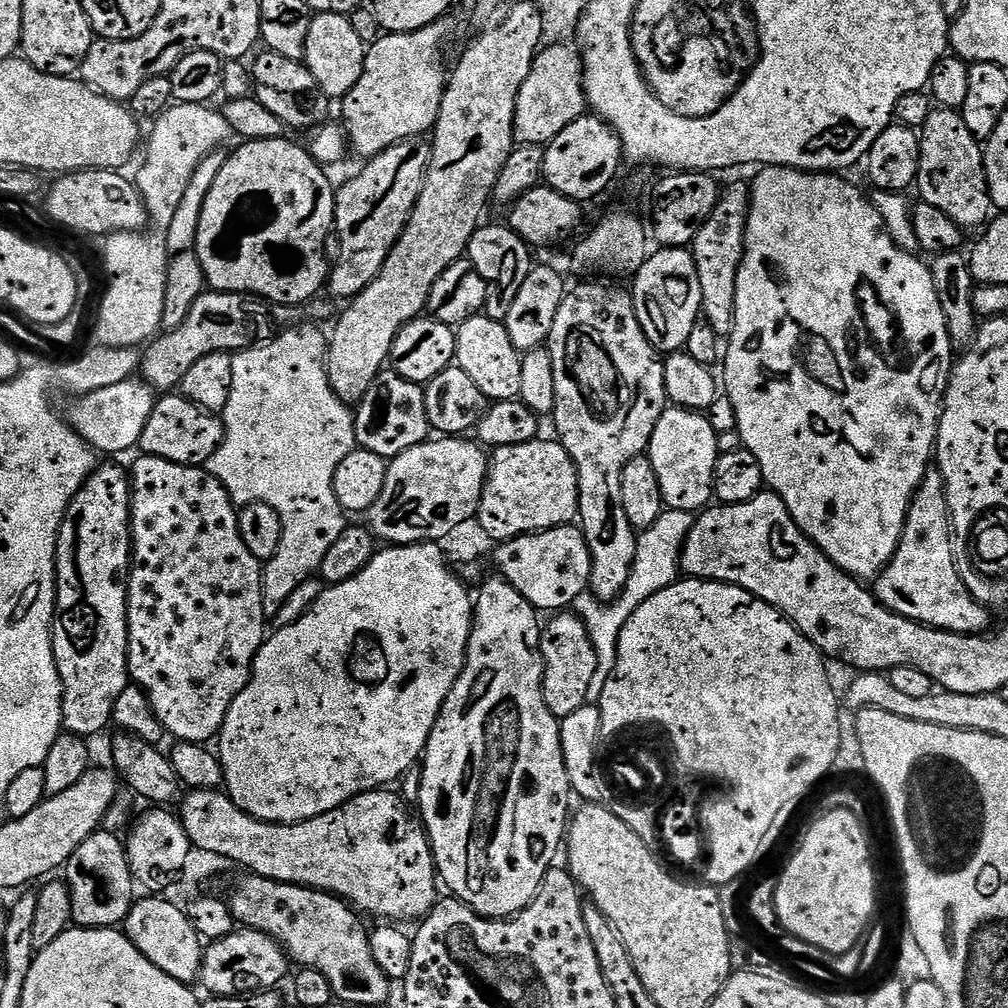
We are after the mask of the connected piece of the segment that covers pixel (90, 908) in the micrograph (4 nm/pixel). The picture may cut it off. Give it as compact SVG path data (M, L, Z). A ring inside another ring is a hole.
M97 830L66 865L66 883L70 890L72 924L78 928L116 928L123 925L134 903L134 879L127 864L125 841L115 832Z

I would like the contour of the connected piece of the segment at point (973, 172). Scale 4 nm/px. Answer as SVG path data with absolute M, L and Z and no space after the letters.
M937 107L929 114L918 135L920 165L914 188L920 191L919 199L930 206L938 206L938 210L942 210L942 214L946 214L946 218L953 220L959 228L983 229L989 223L994 209L984 173L981 141L970 134L959 111L942 107Z

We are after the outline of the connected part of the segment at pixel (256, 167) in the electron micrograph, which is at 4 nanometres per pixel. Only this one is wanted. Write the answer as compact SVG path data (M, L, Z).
M288 138L278 140L250 140L241 143L241 148L233 156L229 155L224 161L218 178L214 178L214 186L210 186L210 194L206 194L206 202L202 206L202 218L198 222L198 262L202 262L204 278L209 289L217 292L242 292L249 296L258 296L272 300L276 304L289 306L307 305L315 301L320 287L327 285L330 280L330 261L326 254L326 238L333 235L336 223L336 188L328 181L325 169L308 152L307 147L291 144Z

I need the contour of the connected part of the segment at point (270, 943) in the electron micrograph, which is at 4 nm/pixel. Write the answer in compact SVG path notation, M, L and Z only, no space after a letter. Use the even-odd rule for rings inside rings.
M237 927L226 938L211 941L205 947L199 983L213 997L239 996L257 990L276 990L289 979L290 961L284 947L273 936L262 934L253 928Z

